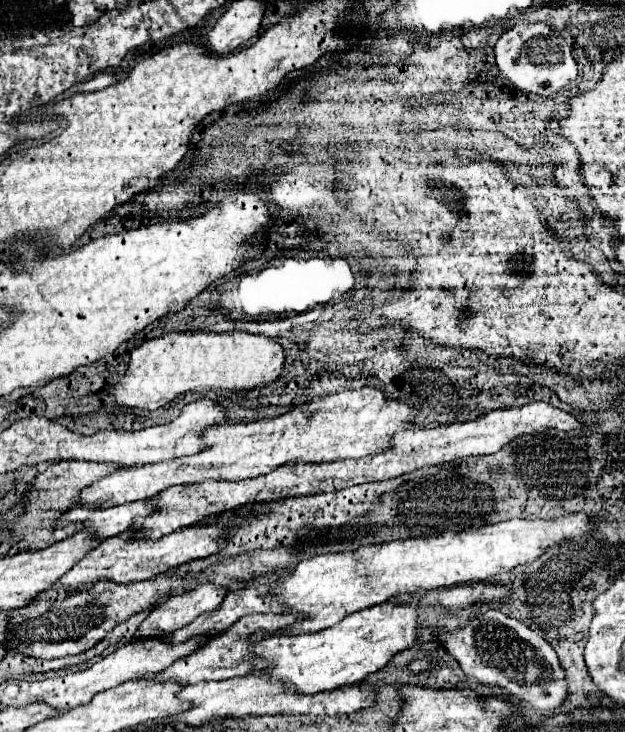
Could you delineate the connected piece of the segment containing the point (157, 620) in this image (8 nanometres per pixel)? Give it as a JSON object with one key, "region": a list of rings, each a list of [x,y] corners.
{"region":[[[199,586],[191,594],[183,594],[183,598],[171,598],[171,602],[163,602],[159,610],[153,610],[137,628],[135,638],[157,638],[161,634],[171,634],[185,624],[193,622],[199,614],[211,612],[225,598],[227,590],[219,590],[217,586]]]}

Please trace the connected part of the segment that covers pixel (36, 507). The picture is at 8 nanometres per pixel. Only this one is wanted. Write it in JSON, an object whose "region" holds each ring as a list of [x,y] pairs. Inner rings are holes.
{"region":[[[67,460],[61,464],[55,464],[51,468],[47,468],[45,472],[41,472],[35,482],[33,482],[33,492],[27,496],[29,504],[25,508],[23,514],[23,530],[25,534],[21,534],[19,538],[23,540],[23,548],[25,550],[39,550],[39,548],[47,548],[59,540],[65,540],[69,536],[73,536],[75,532],[79,532],[83,528],[81,522],[69,522],[65,526],[55,526],[55,522],[61,518],[63,512],[71,510],[73,506],[77,506],[75,502],[79,500],[79,494],[95,484],[97,480],[113,474],[115,470],[119,470],[121,466],[115,466],[113,462],[85,462],[85,460]]]}

